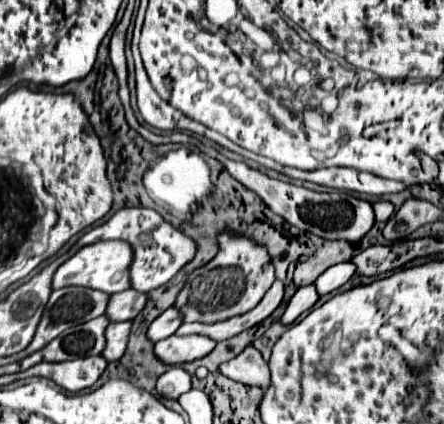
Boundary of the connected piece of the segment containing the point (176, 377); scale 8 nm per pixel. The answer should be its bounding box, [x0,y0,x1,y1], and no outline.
[156,367,192,399]

